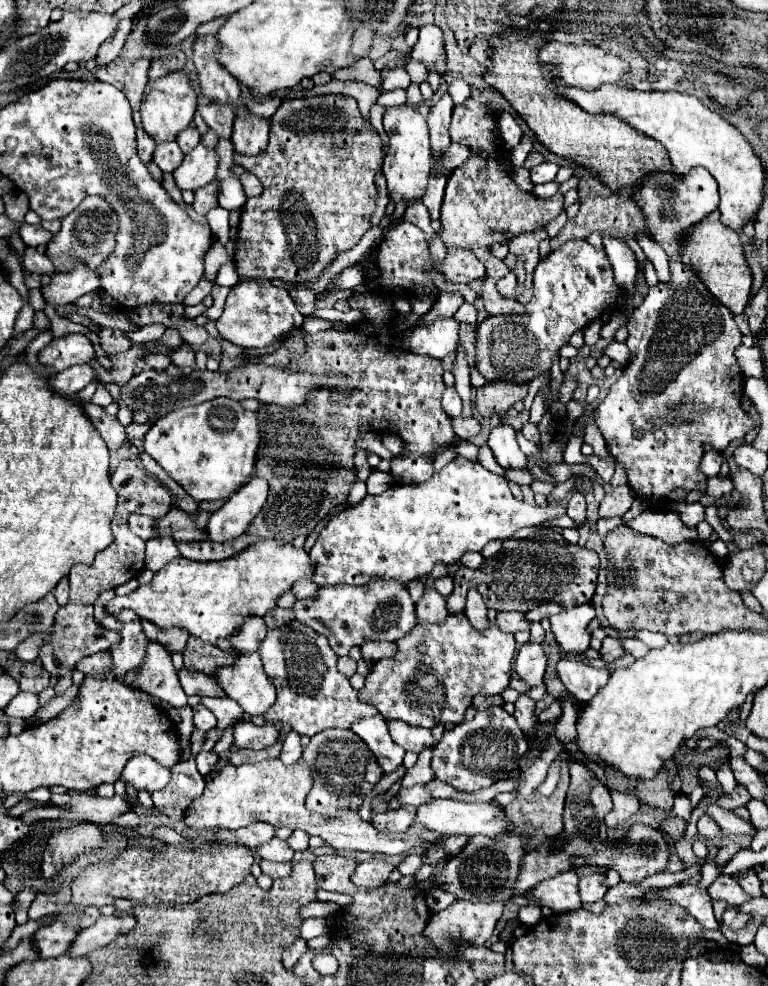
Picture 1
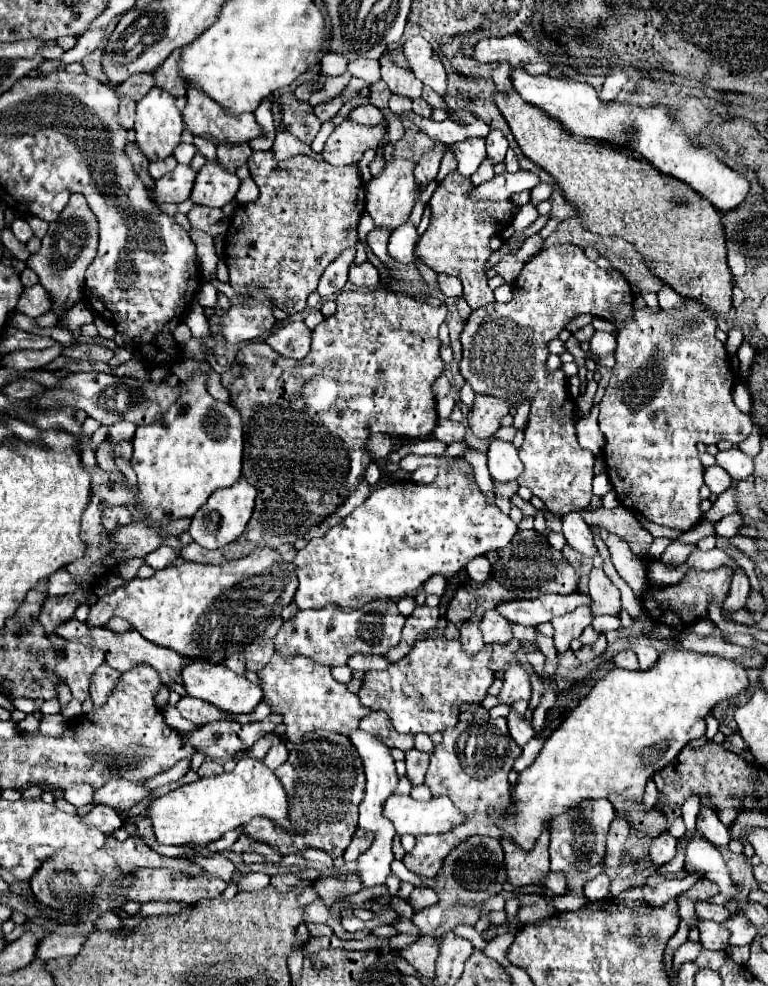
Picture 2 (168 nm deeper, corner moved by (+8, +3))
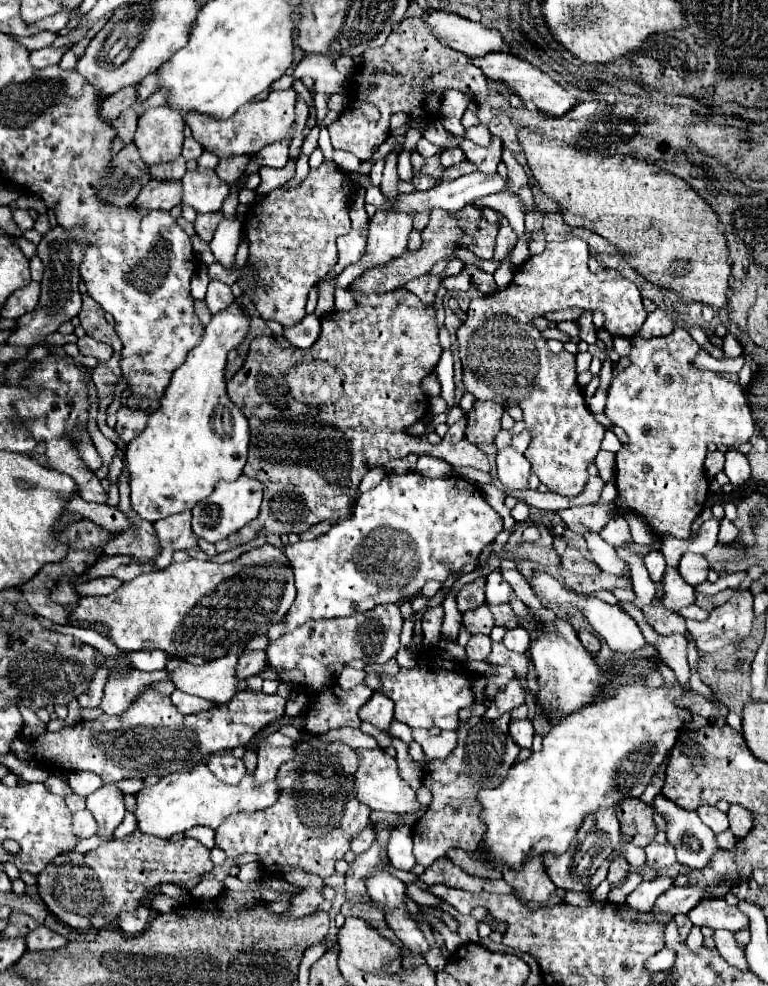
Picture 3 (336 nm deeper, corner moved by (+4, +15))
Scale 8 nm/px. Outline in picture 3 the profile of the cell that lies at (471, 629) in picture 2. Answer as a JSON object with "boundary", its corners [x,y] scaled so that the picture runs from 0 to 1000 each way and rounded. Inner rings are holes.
{"boundary":[[[613,644],[608,656],[608,668],[616,668],[616,670],[632,670],[634,664],[639,662],[639,648],[637,644]]]}

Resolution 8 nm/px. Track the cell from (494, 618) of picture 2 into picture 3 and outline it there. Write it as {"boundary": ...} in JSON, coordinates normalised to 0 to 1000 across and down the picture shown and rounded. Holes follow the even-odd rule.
{"boundary":[[[634,614],[603,622],[603,630],[600,630],[600,632],[603,632],[603,636],[605,636],[613,644],[618,644],[618,642],[632,642],[632,644],[637,644],[639,638],[645,636],[642,624],[639,624],[639,620],[637,620]]]}

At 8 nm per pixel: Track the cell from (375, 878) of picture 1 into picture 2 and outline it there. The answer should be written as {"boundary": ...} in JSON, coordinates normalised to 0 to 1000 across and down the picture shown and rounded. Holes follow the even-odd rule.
{"boundary":[[[460,883],[460,885],[449,885],[449,891],[444,889],[418,889],[415,894],[410,894],[410,902],[415,906],[415,910],[426,916],[426,918],[434,918],[436,912],[444,912],[449,908],[457,908],[457,906],[465,906],[473,902],[470,894],[467,894],[467,887]]]}

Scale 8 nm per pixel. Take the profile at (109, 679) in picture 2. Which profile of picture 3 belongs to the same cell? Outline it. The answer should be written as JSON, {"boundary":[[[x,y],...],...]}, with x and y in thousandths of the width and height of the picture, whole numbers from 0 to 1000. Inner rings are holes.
{"boundary":[[[171,678],[163,685],[145,683],[145,687],[137,695],[137,705],[134,705],[134,713],[132,713],[134,723],[139,723],[139,725],[163,723],[171,717],[171,711],[176,707],[181,707],[181,703],[189,697],[194,697],[204,691],[212,691],[215,685],[217,685],[215,681],[189,685],[186,681],[178,681],[178,678]]]}

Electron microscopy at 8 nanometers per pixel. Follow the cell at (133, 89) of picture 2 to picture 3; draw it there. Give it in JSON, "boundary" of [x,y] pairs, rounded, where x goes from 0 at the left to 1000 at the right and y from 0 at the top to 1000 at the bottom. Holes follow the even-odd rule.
{"boundary":[[[168,88],[168,90],[155,92],[155,94],[145,96],[142,100],[137,100],[137,102],[132,104],[132,119],[134,119],[139,125],[145,125],[145,123],[150,123],[168,106],[173,106],[173,102],[176,102],[176,88]]]}

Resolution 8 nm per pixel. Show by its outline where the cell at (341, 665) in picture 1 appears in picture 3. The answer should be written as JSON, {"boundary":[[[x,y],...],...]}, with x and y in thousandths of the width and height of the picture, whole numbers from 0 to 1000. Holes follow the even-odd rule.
{"boundary":[[[449,674],[449,678],[447,678],[447,683],[441,685],[439,693],[444,695],[444,699],[460,699],[460,695],[465,695],[465,693],[470,695],[473,689],[475,689],[475,681],[465,681],[465,678],[460,678],[457,674]]]}

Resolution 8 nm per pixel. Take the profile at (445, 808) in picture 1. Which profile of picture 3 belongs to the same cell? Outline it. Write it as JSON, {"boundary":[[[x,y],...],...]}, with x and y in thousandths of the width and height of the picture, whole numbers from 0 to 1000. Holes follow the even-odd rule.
{"boundary":[[[499,760],[467,762],[467,778],[462,782],[462,808],[475,814],[486,823],[507,823],[507,825],[535,825],[548,816],[540,810],[540,802],[533,794],[520,786],[514,768],[507,768]]]}

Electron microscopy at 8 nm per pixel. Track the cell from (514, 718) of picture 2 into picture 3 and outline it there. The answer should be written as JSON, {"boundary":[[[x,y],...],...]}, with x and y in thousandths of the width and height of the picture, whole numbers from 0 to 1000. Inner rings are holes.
{"boundary":[[[678,729],[678,731],[665,731],[663,735],[663,745],[665,749],[676,756],[676,758],[691,758],[691,752],[694,752],[694,735],[689,729]]]}

